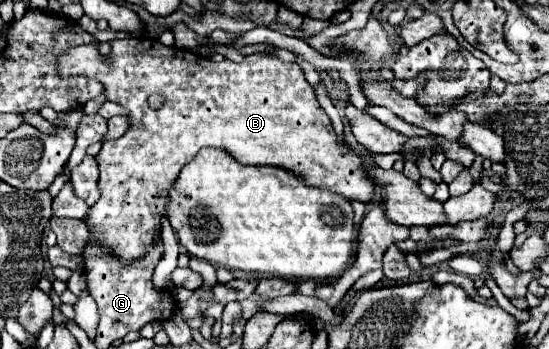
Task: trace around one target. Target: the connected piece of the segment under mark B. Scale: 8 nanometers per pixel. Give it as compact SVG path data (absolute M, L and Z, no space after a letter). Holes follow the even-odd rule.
M149 37L111 41L109 57L113 63L103 63L99 45L73 47L59 59L59 73L63 77L85 75L101 81L105 85L107 99L123 105L131 113L127 133L115 141L105 141L101 151L97 153L97 165L101 171L101 199L89 209L85 217L87 227L93 227L93 231L89 229L91 237L117 251L115 255L119 257L119 261L137 261L151 247L155 235L161 231L159 219L161 215L165 215L167 207L167 197L163 195L169 191L169 187L173 187L181 167L189 163L203 147L225 149L243 165L281 167L297 175L301 181L335 191L349 201L369 203L373 199L375 185L369 173L365 173L365 155L353 151L345 141L343 145L337 141L331 119L319 107L313 87L307 83L297 63L283 63L275 55L267 53L249 55L241 63L229 59L215 63L195 51L165 47L157 39ZM155 93L165 95L165 103L157 111L149 109L147 103L147 99Z

